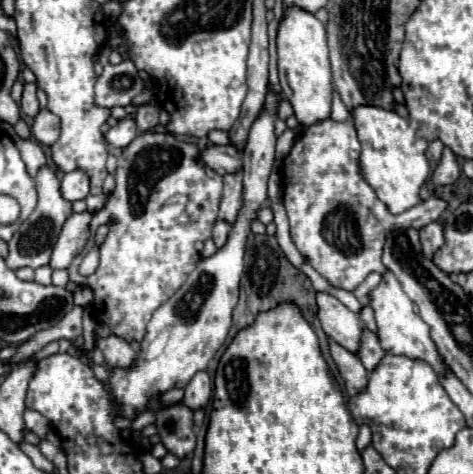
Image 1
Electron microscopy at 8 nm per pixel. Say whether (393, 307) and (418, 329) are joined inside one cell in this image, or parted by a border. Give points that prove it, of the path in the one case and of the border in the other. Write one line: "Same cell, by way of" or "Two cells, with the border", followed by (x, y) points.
Same cell, by way of (411, 325)

